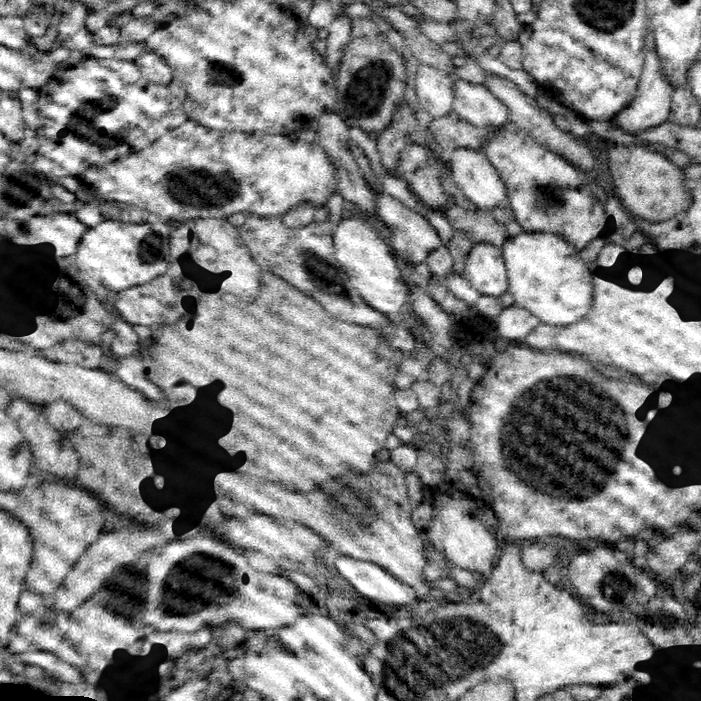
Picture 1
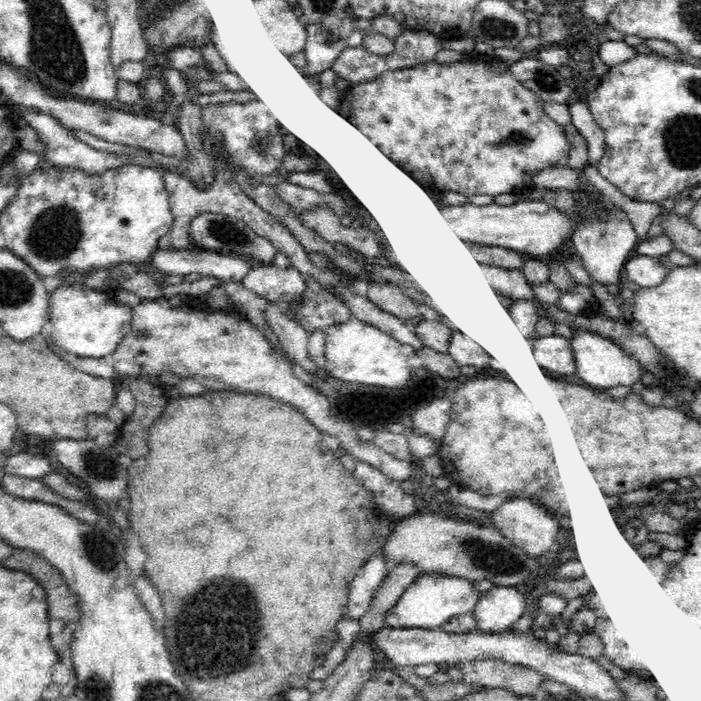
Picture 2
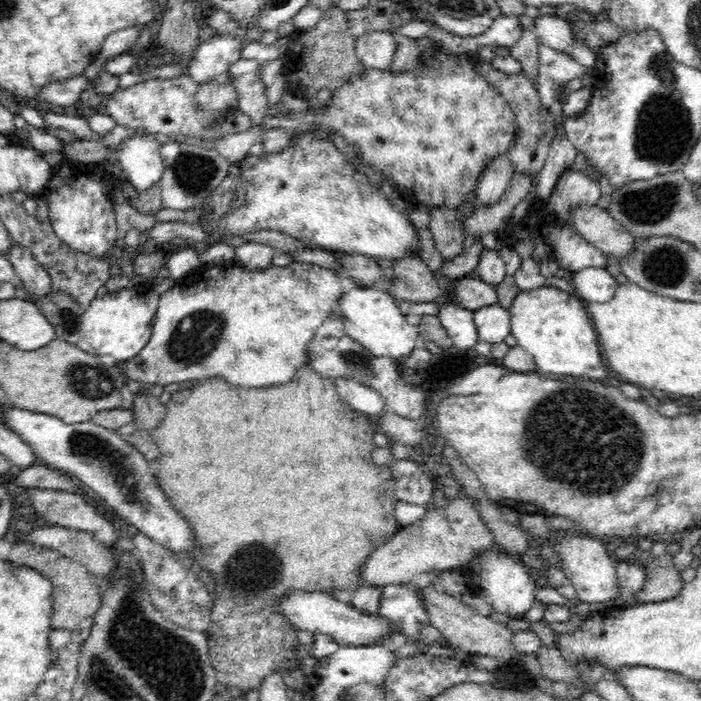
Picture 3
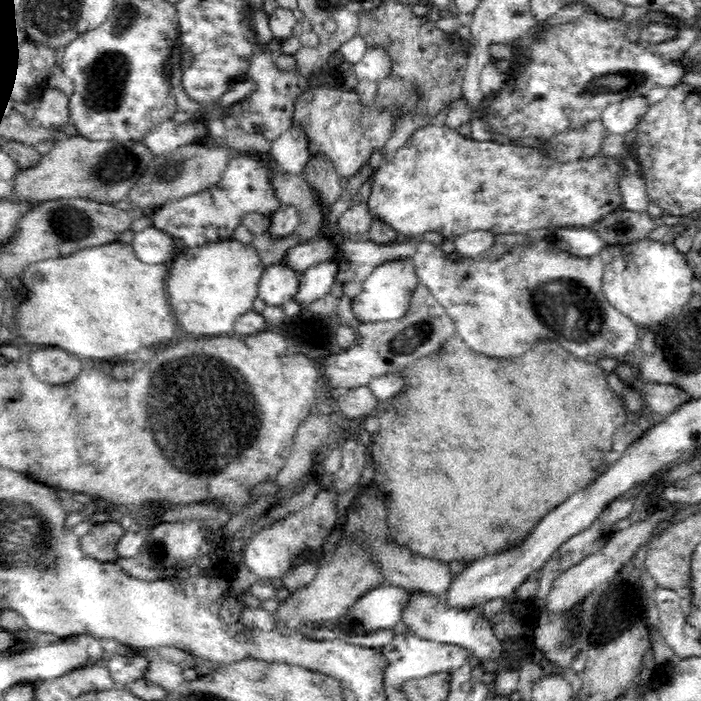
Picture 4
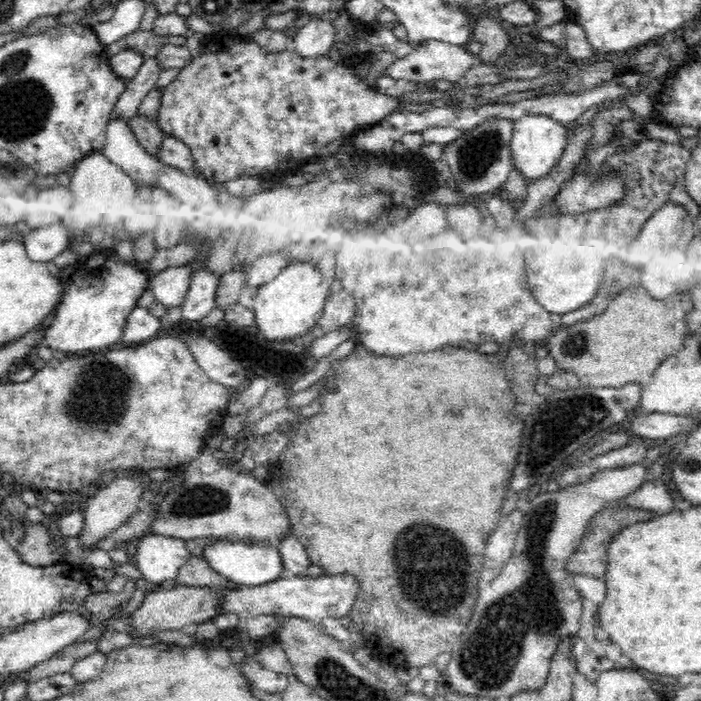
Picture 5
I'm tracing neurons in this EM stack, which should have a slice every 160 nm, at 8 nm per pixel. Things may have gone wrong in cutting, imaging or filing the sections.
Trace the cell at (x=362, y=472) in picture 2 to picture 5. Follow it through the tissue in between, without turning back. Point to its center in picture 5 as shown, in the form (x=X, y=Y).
(x=264, y=450)

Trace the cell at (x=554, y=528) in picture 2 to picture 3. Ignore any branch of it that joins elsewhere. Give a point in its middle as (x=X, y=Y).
(x=592, y=572)

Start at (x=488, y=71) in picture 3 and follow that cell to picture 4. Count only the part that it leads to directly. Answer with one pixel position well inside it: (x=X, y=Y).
(x=253, y=126)

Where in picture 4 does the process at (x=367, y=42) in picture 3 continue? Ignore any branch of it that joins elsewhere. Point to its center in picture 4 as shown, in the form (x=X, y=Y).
(x=376, y=65)

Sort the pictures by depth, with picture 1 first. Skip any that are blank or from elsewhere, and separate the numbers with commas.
1, 4, 3, 5, 2

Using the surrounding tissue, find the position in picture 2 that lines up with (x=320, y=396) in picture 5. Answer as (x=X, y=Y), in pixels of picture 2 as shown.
(x=337, y=439)

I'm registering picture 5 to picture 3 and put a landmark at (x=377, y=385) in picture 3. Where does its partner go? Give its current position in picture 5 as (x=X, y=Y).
(x=290, y=354)

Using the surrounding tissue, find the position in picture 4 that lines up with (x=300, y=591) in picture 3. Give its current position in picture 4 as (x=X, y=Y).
(x=470, y=575)

